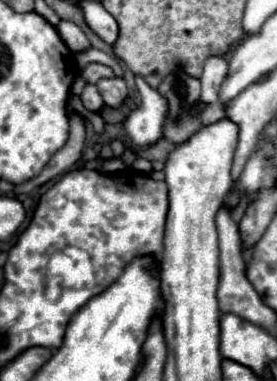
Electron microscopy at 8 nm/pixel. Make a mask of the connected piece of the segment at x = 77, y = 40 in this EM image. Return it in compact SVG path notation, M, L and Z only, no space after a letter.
M58 27L58 33L62 37L62 41L74 51L74 53L80 53L84 49L90 47L90 41L88 37L82 33L80 27Z

